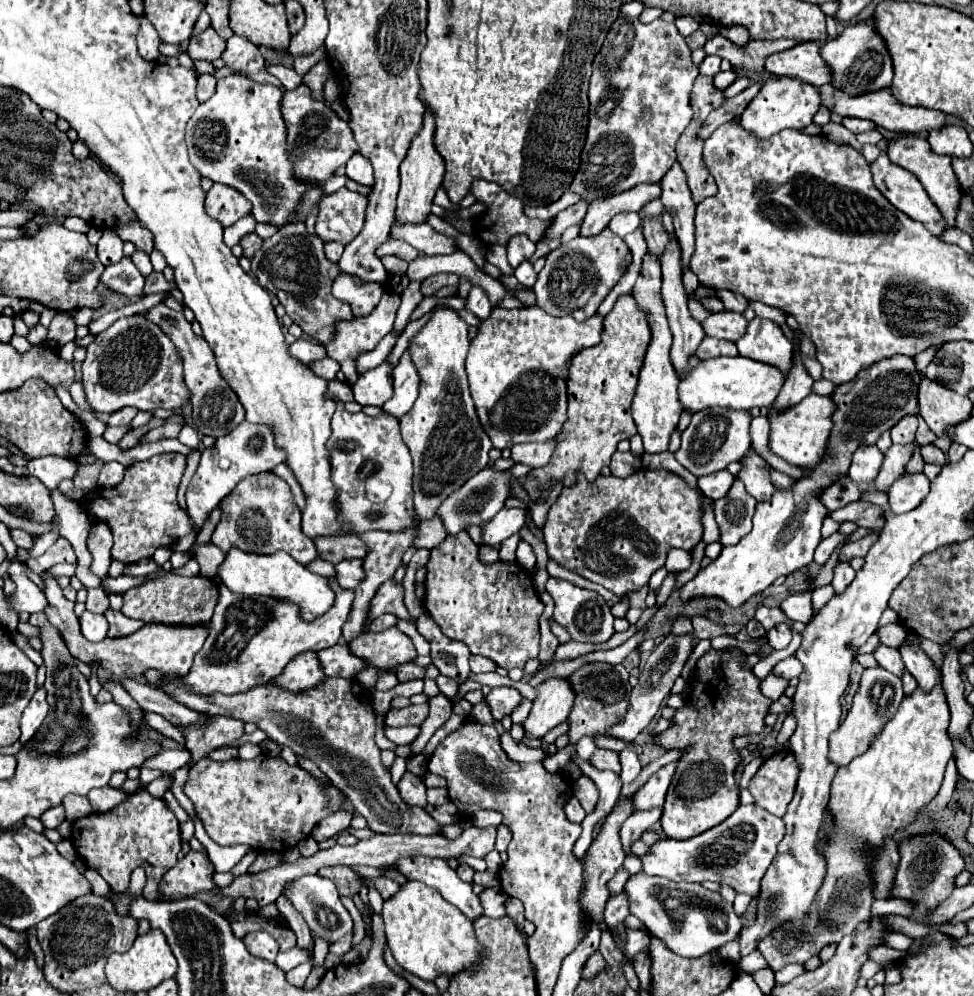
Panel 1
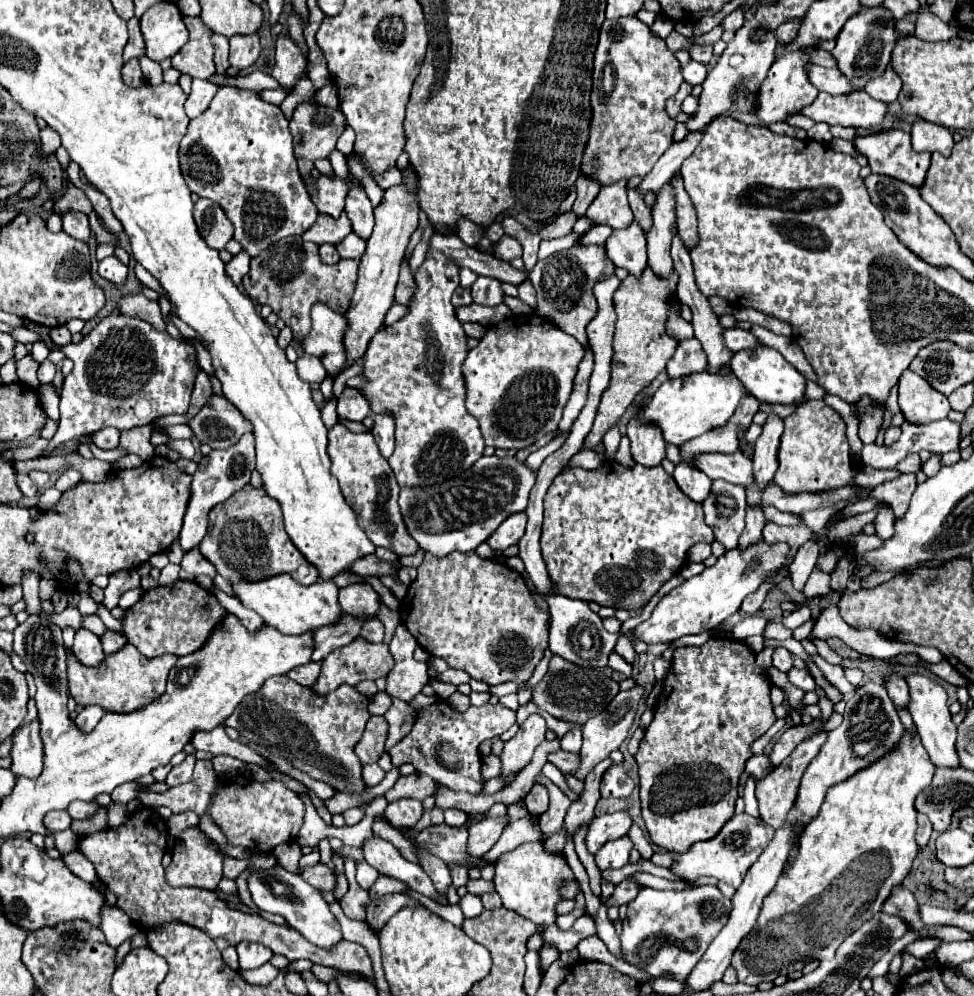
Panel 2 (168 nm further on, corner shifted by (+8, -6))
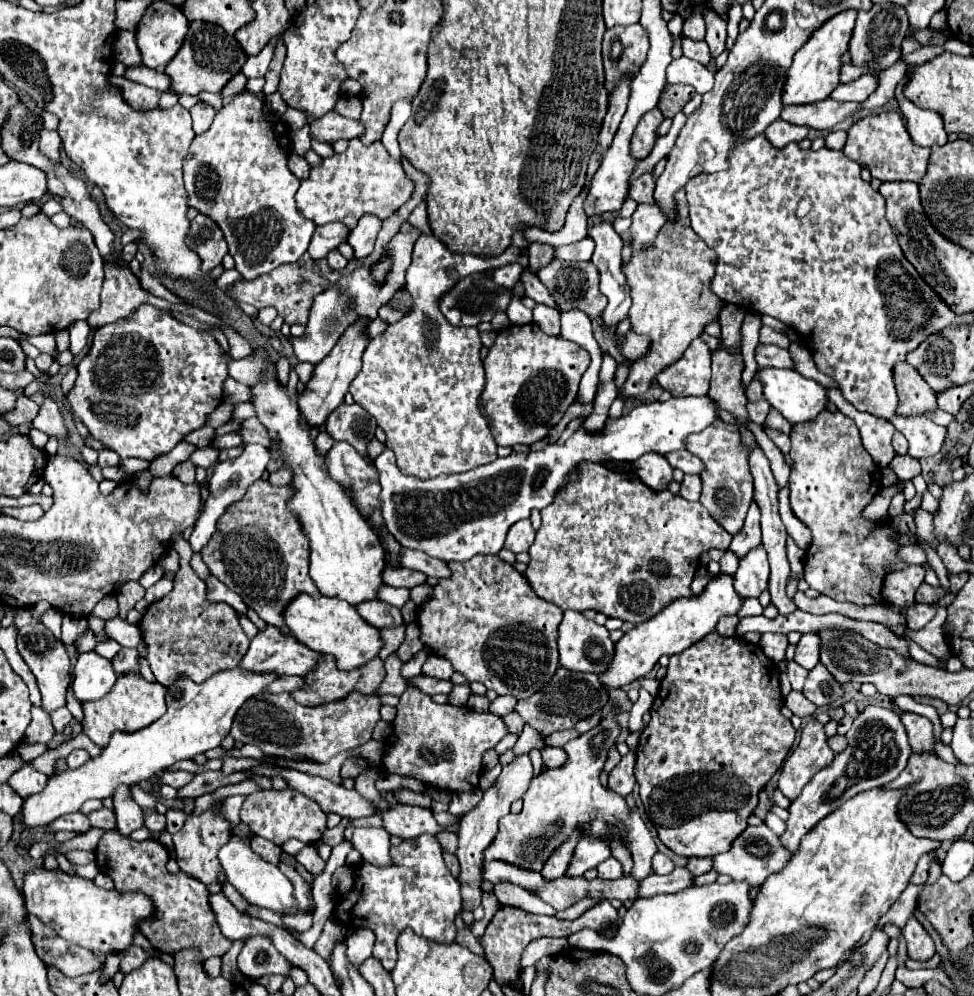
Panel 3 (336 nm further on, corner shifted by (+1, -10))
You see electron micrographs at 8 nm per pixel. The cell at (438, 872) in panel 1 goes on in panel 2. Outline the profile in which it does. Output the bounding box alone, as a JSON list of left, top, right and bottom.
[362,836,440,898]

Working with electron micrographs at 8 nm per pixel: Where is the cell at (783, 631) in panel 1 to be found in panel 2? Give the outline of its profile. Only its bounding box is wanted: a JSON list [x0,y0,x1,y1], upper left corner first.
[772,648,794,672]

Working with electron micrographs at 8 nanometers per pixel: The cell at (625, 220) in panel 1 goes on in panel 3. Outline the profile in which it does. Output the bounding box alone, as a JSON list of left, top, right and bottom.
[555,236,595,262]

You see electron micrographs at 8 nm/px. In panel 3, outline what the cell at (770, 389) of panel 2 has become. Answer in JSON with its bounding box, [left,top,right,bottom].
[757,368,827,424]

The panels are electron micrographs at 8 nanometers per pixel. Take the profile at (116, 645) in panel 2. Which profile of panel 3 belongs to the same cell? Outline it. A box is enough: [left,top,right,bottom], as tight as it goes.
[113,648,139,674]

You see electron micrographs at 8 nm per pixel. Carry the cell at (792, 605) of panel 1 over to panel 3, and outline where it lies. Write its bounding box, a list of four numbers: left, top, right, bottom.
[759,632,789,664]

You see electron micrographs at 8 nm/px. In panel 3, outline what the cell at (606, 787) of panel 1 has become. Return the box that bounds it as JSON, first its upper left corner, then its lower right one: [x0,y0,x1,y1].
[609,752,637,798]

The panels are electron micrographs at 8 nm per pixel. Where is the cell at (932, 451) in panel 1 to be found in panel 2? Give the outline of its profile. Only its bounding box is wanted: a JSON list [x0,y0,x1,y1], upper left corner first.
[896,454,920,472]

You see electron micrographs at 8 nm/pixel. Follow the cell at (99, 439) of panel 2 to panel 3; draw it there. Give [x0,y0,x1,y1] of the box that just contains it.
[97,448,119,468]

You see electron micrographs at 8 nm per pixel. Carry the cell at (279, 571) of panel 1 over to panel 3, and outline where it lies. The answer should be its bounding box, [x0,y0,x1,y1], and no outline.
[283,594,383,670]

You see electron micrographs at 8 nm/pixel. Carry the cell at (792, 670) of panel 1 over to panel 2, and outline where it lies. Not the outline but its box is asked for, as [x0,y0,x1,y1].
[788,668,816,692]

